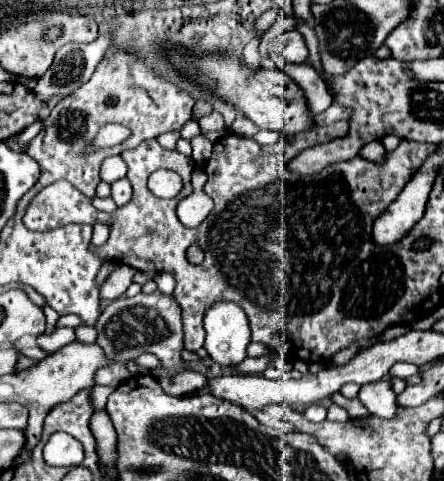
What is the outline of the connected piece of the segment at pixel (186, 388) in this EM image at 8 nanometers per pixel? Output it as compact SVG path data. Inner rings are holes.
M186 369L184 373L178 373L172 379L160 379L160 385L166 393L180 397L180 395L188 395L188 393L204 389L206 387L206 377Z

